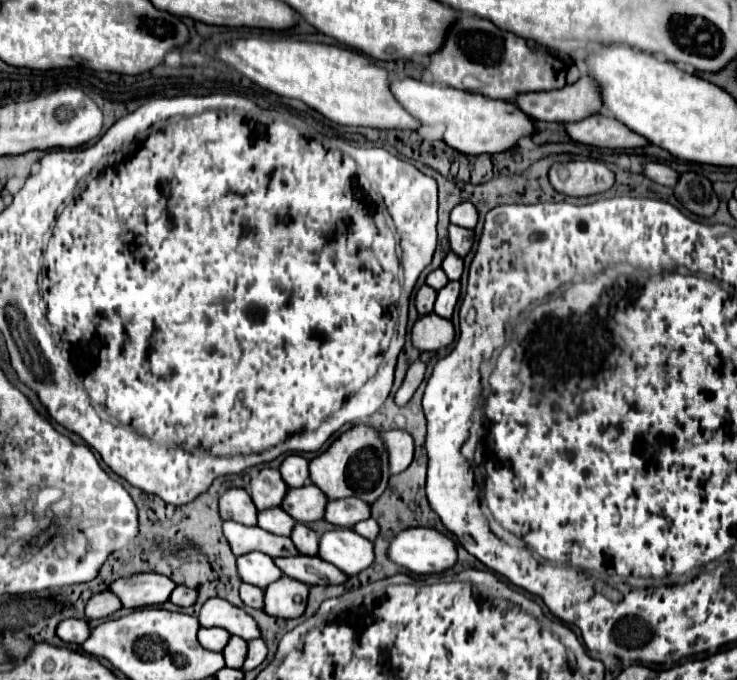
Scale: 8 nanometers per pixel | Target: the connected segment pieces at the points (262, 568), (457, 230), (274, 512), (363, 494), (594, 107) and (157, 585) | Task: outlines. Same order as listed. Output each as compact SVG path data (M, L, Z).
M248 552L238 556L236 568L238 568L238 576L244 582L254 584L258 588L266 588L268 584L272 584L282 576L282 572L274 566L272 558L264 552Z
M450 224L448 226L448 240L450 240L450 248L452 252L456 252L458 256L466 256L472 248L472 238L474 238L474 232L472 230L464 230L460 226L454 226Z
M280 506L268 508L258 512L258 526L268 530L270 534L278 534L278 536L290 536L292 524L296 524Z
M358 424L348 432L344 432L336 442L332 442L332 446L326 452L322 452L310 462L312 484L316 484L330 500L356 496L372 504L386 490L388 478L390 472L384 442L380 440L380 434L366 424Z
M582 76L576 84L564 86L552 92L524 92L516 96L514 104L534 120L564 122L588 116L588 112L600 112L600 94L588 76Z
M132 574L114 580L108 590L120 598L124 608L142 608L166 602L172 586L176 584L162 574Z

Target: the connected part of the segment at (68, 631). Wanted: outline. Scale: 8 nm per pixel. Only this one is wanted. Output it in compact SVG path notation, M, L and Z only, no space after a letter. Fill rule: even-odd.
M62 620L56 628L56 634L64 640L64 642L74 642L74 644L82 644L88 636L90 628L86 624L86 620Z

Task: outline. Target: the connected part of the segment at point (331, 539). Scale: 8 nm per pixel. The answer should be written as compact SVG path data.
M348 528L324 532L320 536L318 556L334 564L346 576L354 576L374 562L372 542L368 542L366 538Z

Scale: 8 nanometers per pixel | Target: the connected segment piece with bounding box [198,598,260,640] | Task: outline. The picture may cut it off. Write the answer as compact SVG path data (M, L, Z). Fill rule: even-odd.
M222 598L206 600L200 608L198 622L200 622L200 626L206 626L206 628L210 628L210 626L226 628L230 634L236 634L244 640L254 640L260 636L256 622L242 608L236 608Z

